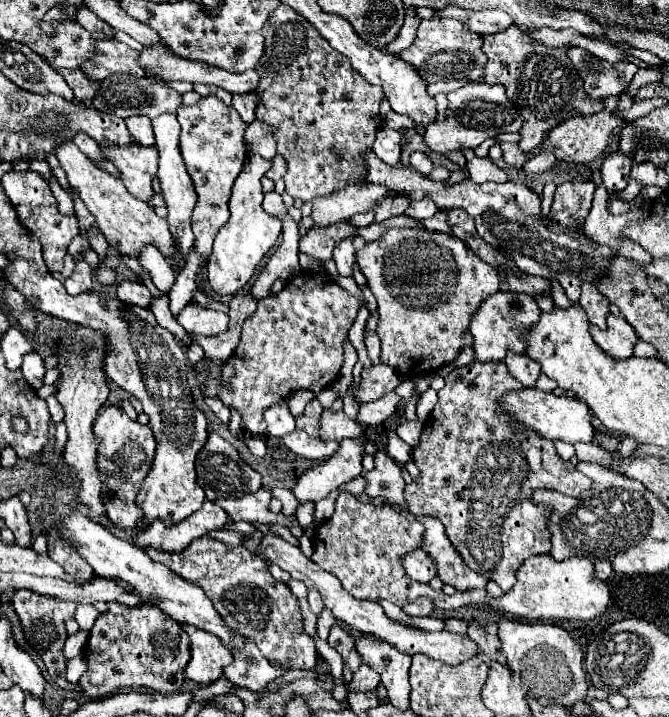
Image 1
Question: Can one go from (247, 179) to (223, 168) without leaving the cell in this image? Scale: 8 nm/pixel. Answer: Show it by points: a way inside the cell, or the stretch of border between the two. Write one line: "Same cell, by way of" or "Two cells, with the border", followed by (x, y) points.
Two cells, with the border (212, 251), (216, 234), (229, 220), (228, 200), (231, 196), (232, 186), (238, 174), (243, 170), (244, 162), (249, 153)

